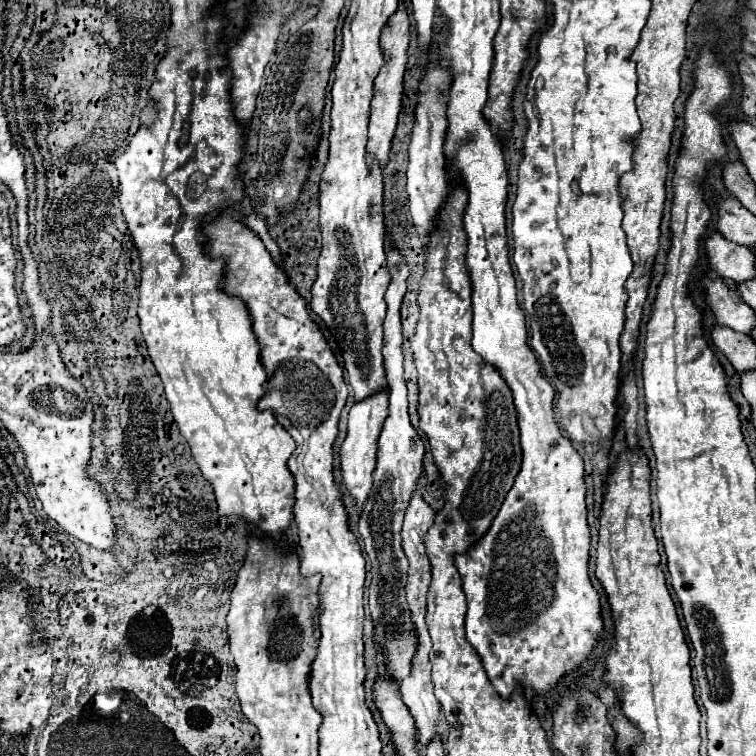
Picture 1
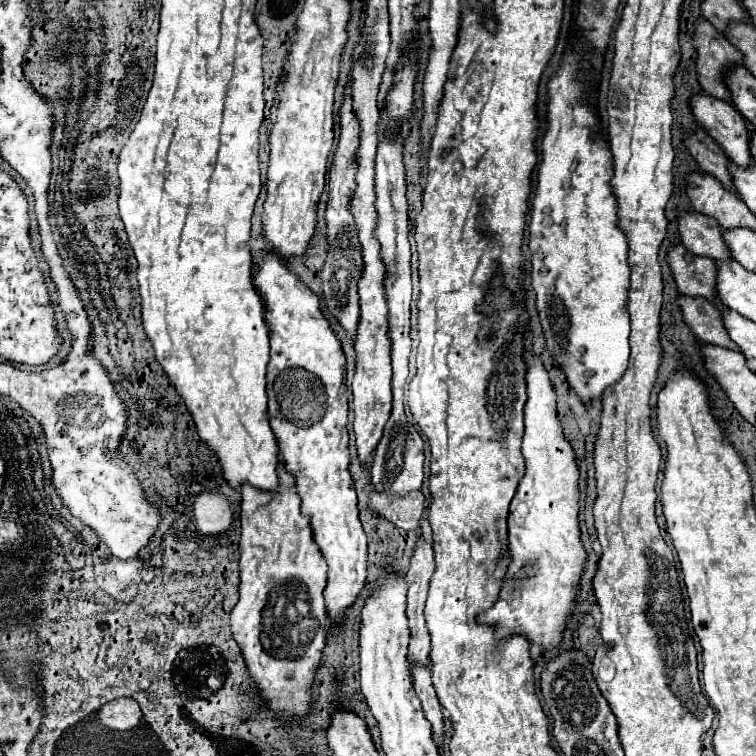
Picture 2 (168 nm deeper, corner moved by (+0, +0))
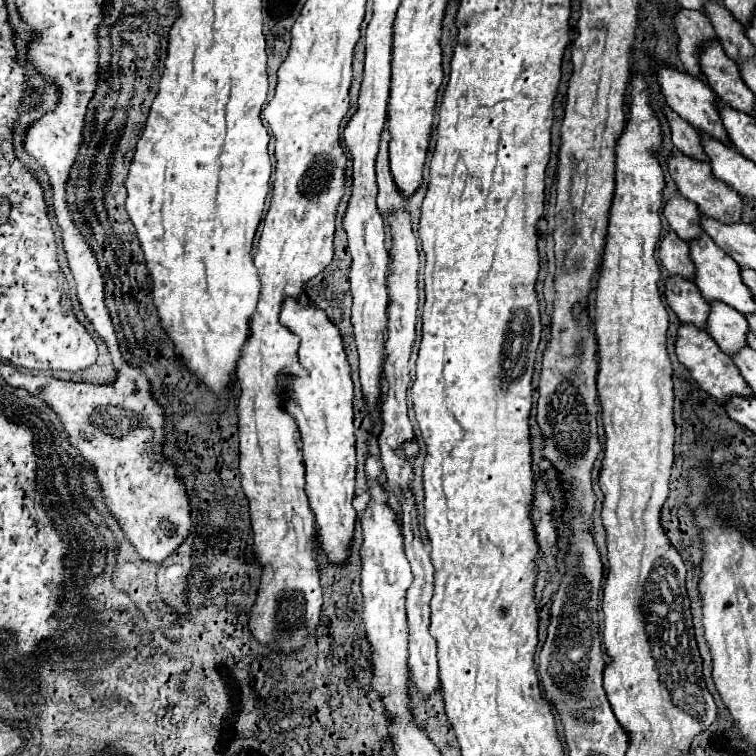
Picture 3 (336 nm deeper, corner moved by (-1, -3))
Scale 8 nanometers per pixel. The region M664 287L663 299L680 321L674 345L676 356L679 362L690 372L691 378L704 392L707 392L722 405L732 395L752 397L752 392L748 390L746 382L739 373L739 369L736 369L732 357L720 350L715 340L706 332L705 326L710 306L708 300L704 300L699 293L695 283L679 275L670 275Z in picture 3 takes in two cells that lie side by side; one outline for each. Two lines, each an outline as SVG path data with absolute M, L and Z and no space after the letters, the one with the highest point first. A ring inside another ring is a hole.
M670 275L664 285L663 299L679 318L680 323L694 324L706 330L708 300L704 300L692 280L679 275Z
M679 323L674 346L677 359L690 372L691 378L719 404L723 405L732 395L752 397L752 392L748 390L732 357L719 349L715 340L707 334L706 330L701 330L694 324Z

